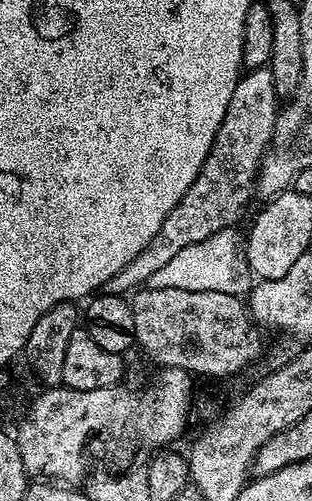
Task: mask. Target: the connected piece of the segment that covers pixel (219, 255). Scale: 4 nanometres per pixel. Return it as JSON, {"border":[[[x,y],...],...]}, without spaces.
{"border":[[[235,227],[226,230],[218,230],[218,234],[210,234],[202,242],[194,242],[194,246],[186,246],[179,254],[174,254],[166,266],[161,266],[154,274],[150,274],[147,287],[169,288],[170,290],[218,290],[222,294],[243,297],[250,288],[250,273],[242,259],[242,240],[236,237]]]}

